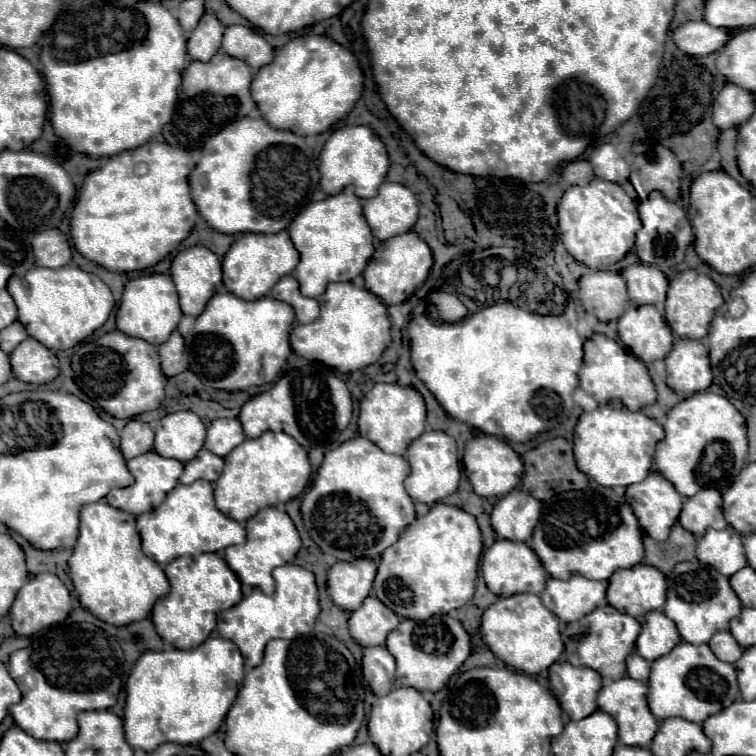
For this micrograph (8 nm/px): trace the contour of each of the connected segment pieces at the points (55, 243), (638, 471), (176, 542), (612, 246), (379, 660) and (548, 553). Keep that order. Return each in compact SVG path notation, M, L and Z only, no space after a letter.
M57 228L35 234L31 240L31 248L37 266L59 268L71 262L71 246L67 242L67 236Z
M613 400L605 406L599 406L591 412L583 412L579 416L579 424L575 426L573 450L575 450L575 460L577 460L579 470L585 472L589 478L593 478L597 484L601 484L601 486L629 486L629 484L637 484L647 478L655 444L661 442L663 438L665 438L665 430L653 418L645 416L643 412L631 412L621 402Z
M197 480L189 486L177 484L163 504L137 518L137 530L141 534L143 554L159 564L169 564L179 556L197 556L203 552L219 552L233 544L245 544L243 524L217 510L213 484L207 480Z
M593 178L587 186L569 186L557 204L557 214L565 250L577 262L595 270L607 270L619 262L633 248L635 234L641 228L635 200L619 184L601 178Z
M385 646L363 650L363 676L375 696L385 696L393 690L393 656Z
M571 490L563 492L557 498L545 502L543 516L533 532L533 548L539 560L543 560L543 568L555 578L567 580L571 572L579 572L581 576L587 576L591 580L609 580L611 574L619 568L633 568L643 560L643 540L641 540L641 528L639 522L627 502L613 502L607 500L591 490Z

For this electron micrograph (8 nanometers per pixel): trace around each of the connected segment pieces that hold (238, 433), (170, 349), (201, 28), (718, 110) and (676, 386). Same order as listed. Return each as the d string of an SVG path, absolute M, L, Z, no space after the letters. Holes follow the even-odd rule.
M219 418L213 420L207 428L207 440L205 448L217 456L227 456L235 446L239 446L245 440L243 428L237 418Z
M173 332L165 344L159 346L161 356L161 370L165 376L177 376L187 370L187 360L183 356L185 342L179 332Z
M213 14L201 16L197 28L189 34L187 40L187 52L191 60L211 60L215 52L221 48L221 38L223 38L225 26L217 20Z
M725 84L713 104L713 122L719 130L737 128L751 112L755 112L755 98L741 86Z
M679 338L673 350L665 358L667 364L667 386L677 394L695 394L711 386L713 374L709 364L709 352L699 340ZM673 376L673 382L671 382Z

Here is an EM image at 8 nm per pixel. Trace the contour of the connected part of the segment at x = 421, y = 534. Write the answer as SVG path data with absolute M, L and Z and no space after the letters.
M439 502L425 516L415 518L403 536L381 554L373 586L375 596L397 616L411 620L427 620L435 614L461 608L473 598L481 550L481 530L475 516Z

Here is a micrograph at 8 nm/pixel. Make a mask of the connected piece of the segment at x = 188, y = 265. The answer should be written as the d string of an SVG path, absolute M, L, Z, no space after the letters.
M201 244L191 246L173 258L171 278L179 292L181 310L199 316L221 284L221 260Z

